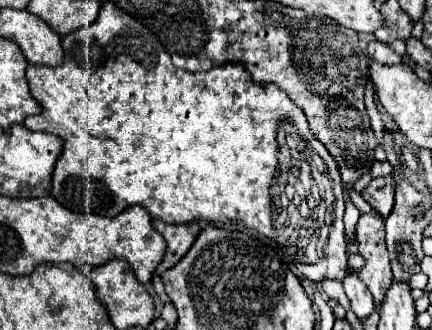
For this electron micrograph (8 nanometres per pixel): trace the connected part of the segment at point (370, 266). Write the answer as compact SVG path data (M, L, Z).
M361 215L357 223L357 243L359 255L365 259L365 265L361 269L355 269L353 273L367 285L379 309L393 281L385 247L385 219L377 215Z

